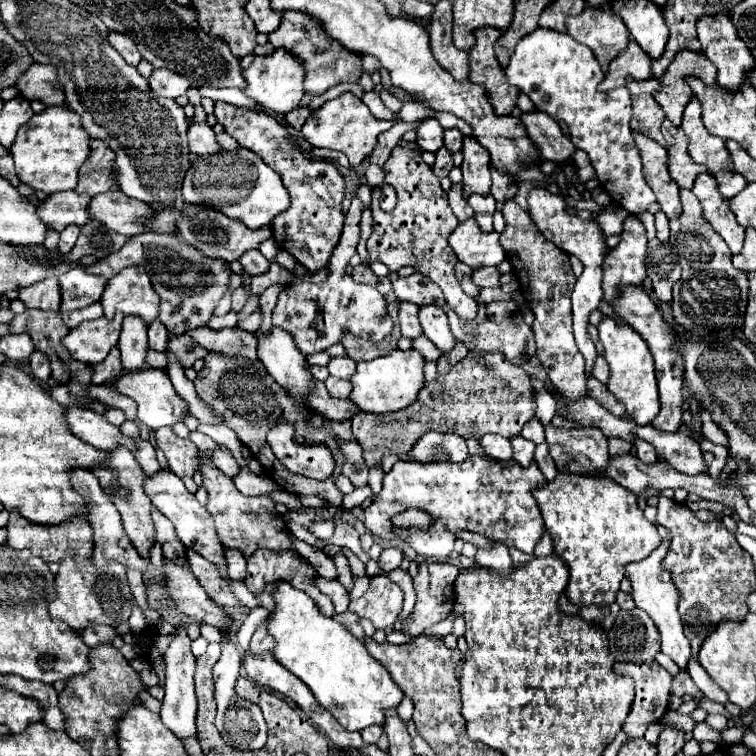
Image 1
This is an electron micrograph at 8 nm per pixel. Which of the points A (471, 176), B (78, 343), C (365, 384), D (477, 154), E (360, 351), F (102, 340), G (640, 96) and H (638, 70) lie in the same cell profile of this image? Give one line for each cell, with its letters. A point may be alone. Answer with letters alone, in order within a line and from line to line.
A D
B F
C
E
G
H

